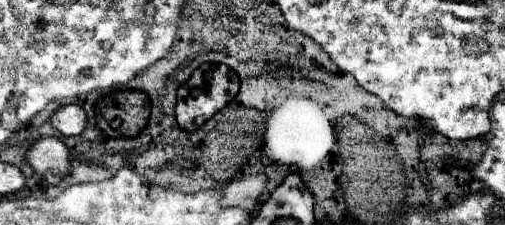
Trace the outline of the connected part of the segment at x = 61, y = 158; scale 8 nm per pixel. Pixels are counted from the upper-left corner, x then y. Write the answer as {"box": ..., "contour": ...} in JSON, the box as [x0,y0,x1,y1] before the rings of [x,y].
{"box":[25,136,69,184],"contour":[[[53,136],[39,138],[25,154],[27,164],[45,178],[49,184],[57,184],[69,168],[69,150],[67,146]]]}

